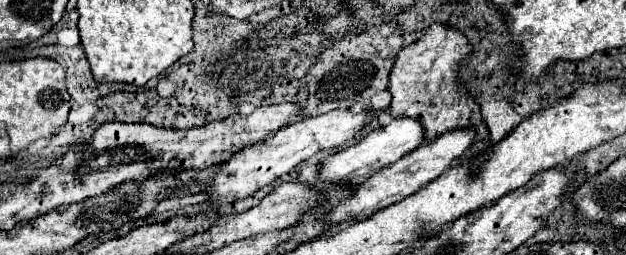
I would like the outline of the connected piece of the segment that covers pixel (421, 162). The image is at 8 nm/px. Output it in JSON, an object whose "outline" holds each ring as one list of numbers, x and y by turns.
{"outline":[[463,128,463,130,453,130,453,132,445,132,441,136,437,136,431,142,425,142,423,146,419,146,419,150,413,150,411,154,403,156,399,162,383,168,381,172,377,172,375,176,371,176,369,180,365,180,351,198,347,198,343,204,339,204,337,208,333,208,333,212,329,214,331,222,337,224,349,224,355,220,367,220,369,216,373,216,375,212,379,212,381,208,387,208,395,202,401,202,403,198,411,196,413,192,421,190,423,186,427,186,431,180,439,178,455,160,459,160,469,146,475,140,475,130,473,128]]}

